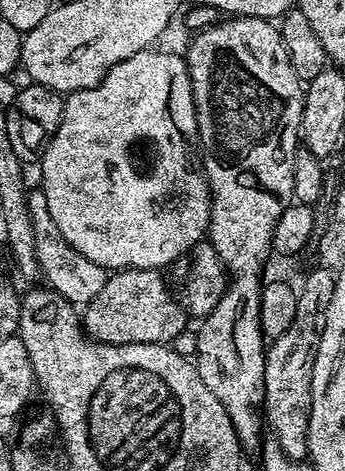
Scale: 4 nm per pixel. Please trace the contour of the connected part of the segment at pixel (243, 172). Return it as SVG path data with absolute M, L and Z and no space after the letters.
M233 17L220 19L216 24L199 30L191 38L186 52L188 62L188 74L192 84L192 94L194 95L194 107L196 108L196 136L199 148L202 150L202 168L204 177L208 180L208 191L212 194L212 206L210 207L210 223L206 234L207 240L211 241L214 251L220 256L220 261L225 270L230 274L222 299L218 299L218 307L210 311L208 317L199 322L200 334L196 337L196 357L194 364L198 372L202 375L202 383L214 391L214 399L226 407L226 415L230 415L230 423L234 423L234 431L240 440L240 448L245 454L252 453L256 448L261 448L260 440L263 439L263 429L266 429L266 414L264 411L264 354L266 352L266 338L260 326L260 291L262 280L260 272L264 269L268 257L273 256L272 236L274 227L278 227L278 219L282 219L282 211L286 211L288 205L293 204L294 198L294 173L295 159L298 146L302 141L302 107L304 106L305 86L294 75L294 67L290 67L290 55L286 43L282 39L279 28L269 18L266 17Z

